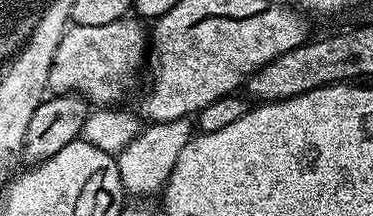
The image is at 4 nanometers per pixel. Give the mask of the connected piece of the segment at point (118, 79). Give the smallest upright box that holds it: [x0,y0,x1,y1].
[50,20,149,107]

